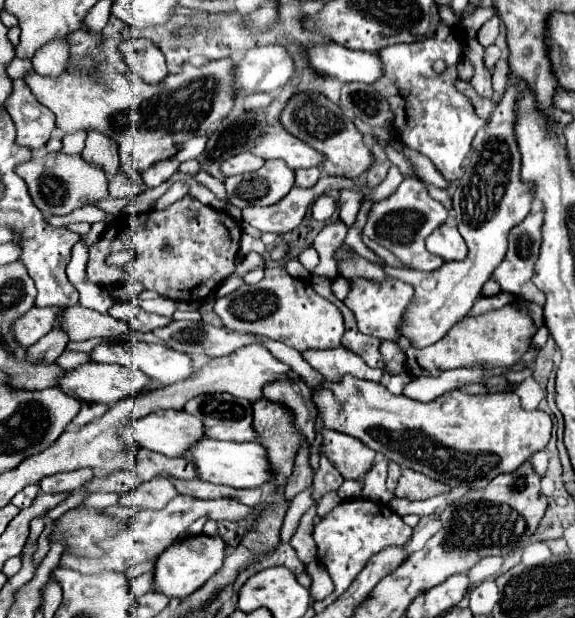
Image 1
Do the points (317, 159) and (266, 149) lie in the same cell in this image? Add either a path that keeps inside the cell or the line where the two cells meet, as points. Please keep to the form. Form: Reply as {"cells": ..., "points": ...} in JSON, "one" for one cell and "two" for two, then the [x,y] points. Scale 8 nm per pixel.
{"cells":"one","points":[[289,149]]}

